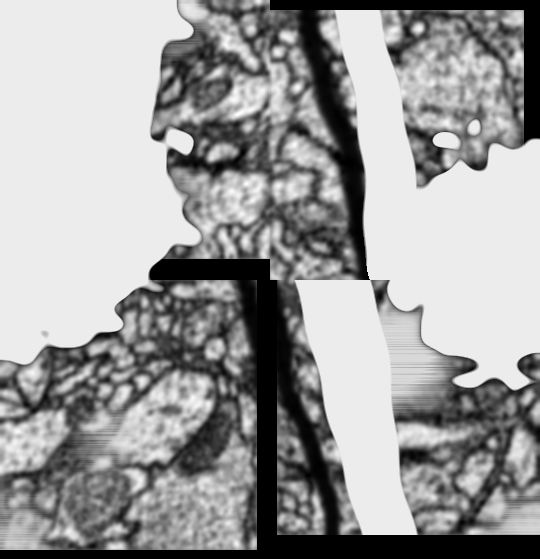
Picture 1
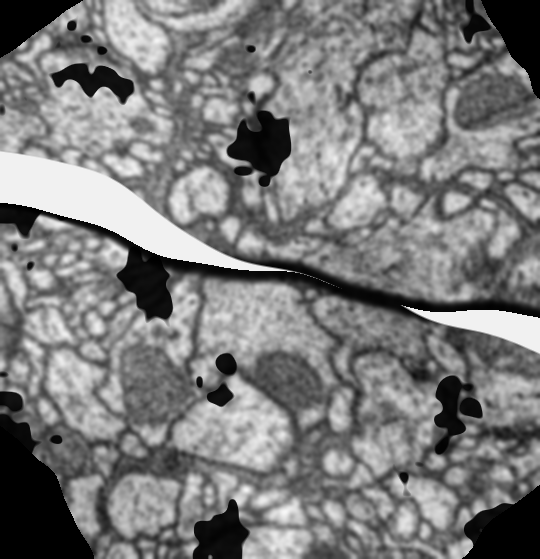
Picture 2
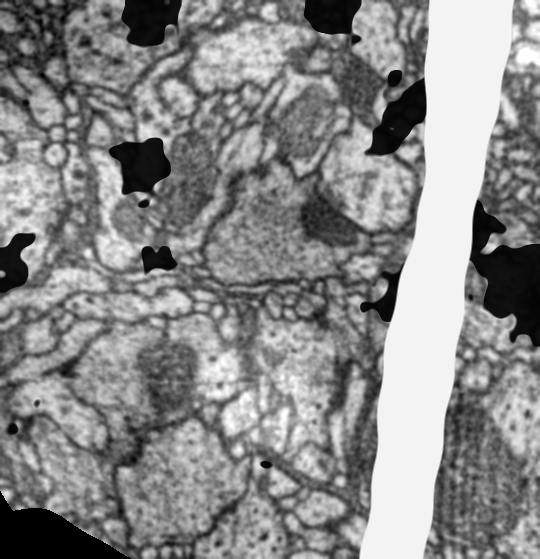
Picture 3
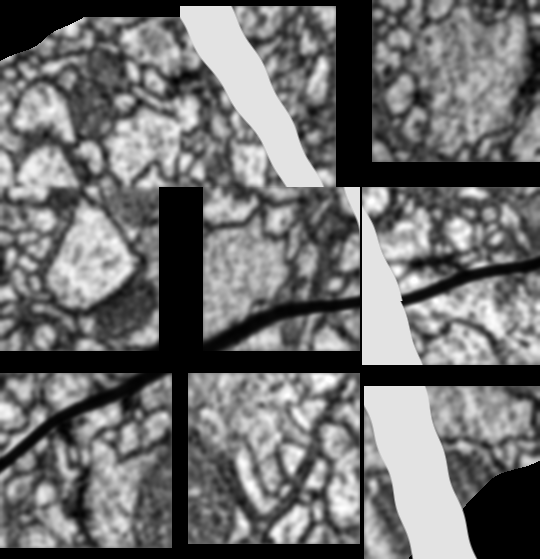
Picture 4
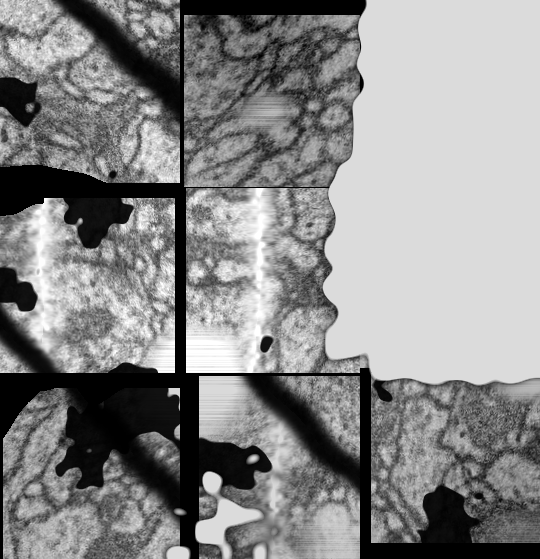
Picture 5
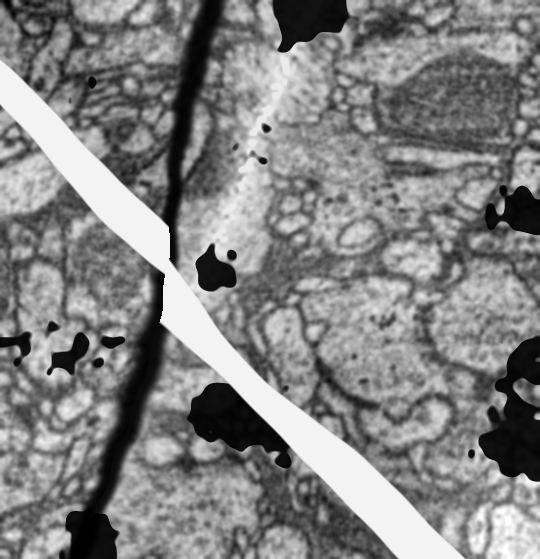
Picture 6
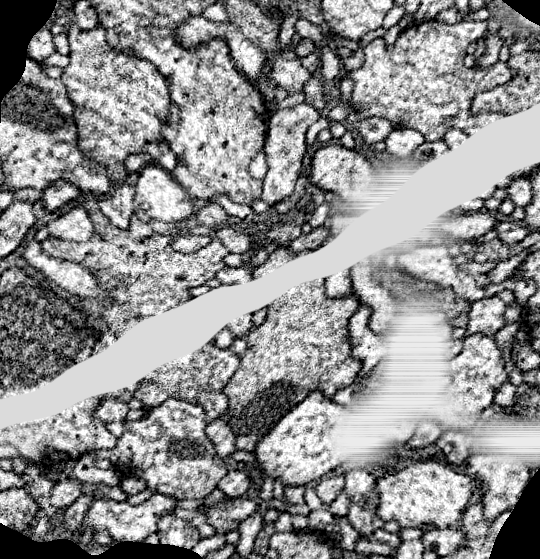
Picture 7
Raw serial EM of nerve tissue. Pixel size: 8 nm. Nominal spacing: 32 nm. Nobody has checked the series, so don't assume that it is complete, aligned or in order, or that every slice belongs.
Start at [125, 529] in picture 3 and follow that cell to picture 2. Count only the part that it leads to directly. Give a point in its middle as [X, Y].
[428, 17]

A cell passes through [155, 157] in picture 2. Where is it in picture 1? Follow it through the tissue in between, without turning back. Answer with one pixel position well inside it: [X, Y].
[219, 152]

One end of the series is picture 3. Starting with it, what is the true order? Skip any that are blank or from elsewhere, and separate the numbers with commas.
3, 1, 5, 6, 7, 4, 2

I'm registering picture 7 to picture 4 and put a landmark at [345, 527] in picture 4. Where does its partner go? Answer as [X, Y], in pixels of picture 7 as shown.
[4, 173]

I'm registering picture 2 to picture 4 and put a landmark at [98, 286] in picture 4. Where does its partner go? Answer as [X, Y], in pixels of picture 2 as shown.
[262, 413]

